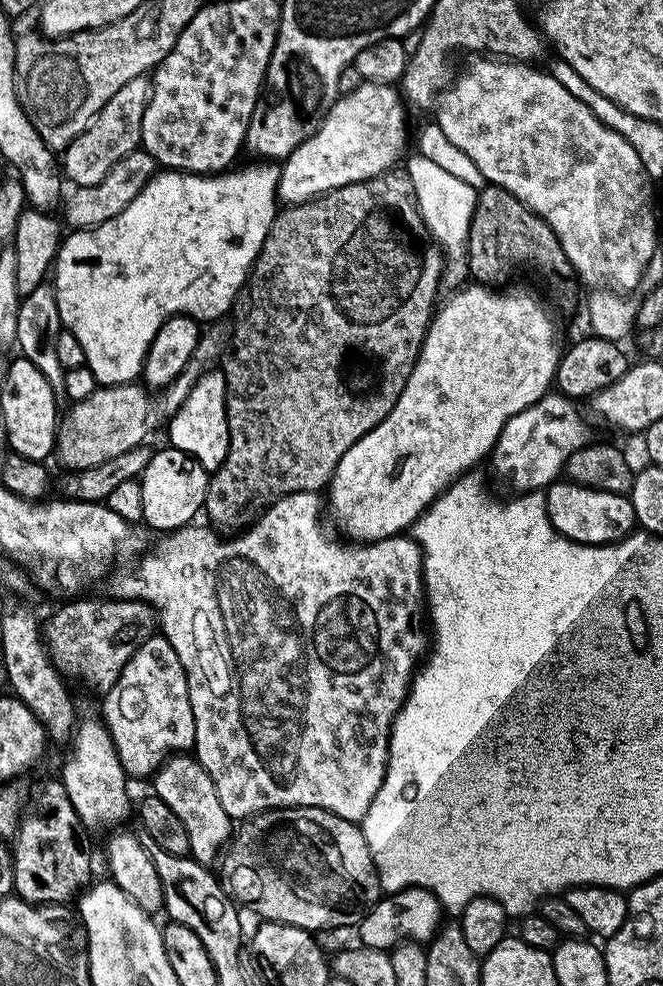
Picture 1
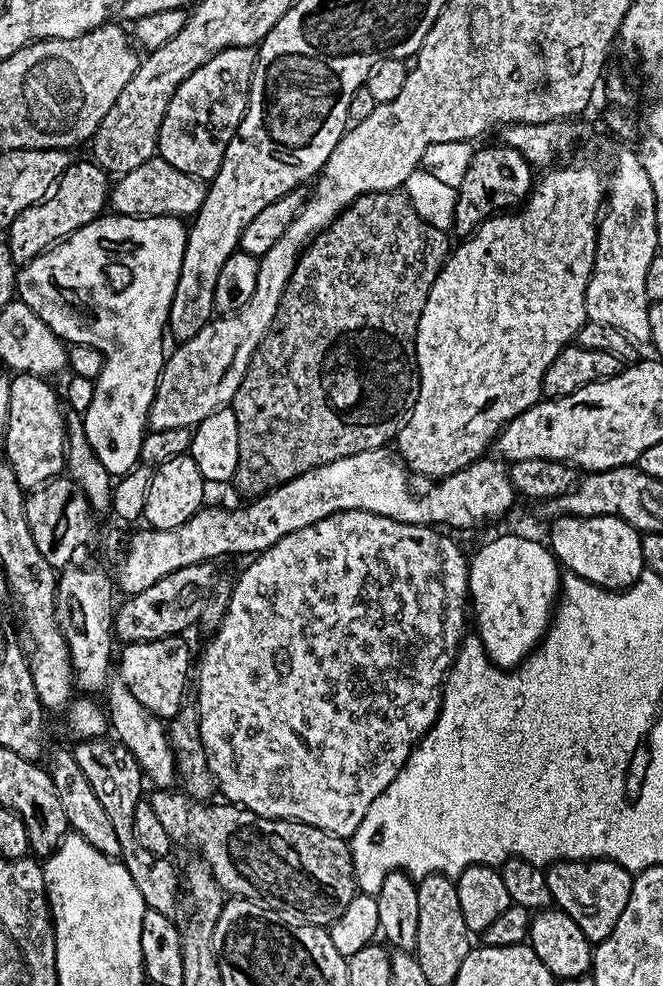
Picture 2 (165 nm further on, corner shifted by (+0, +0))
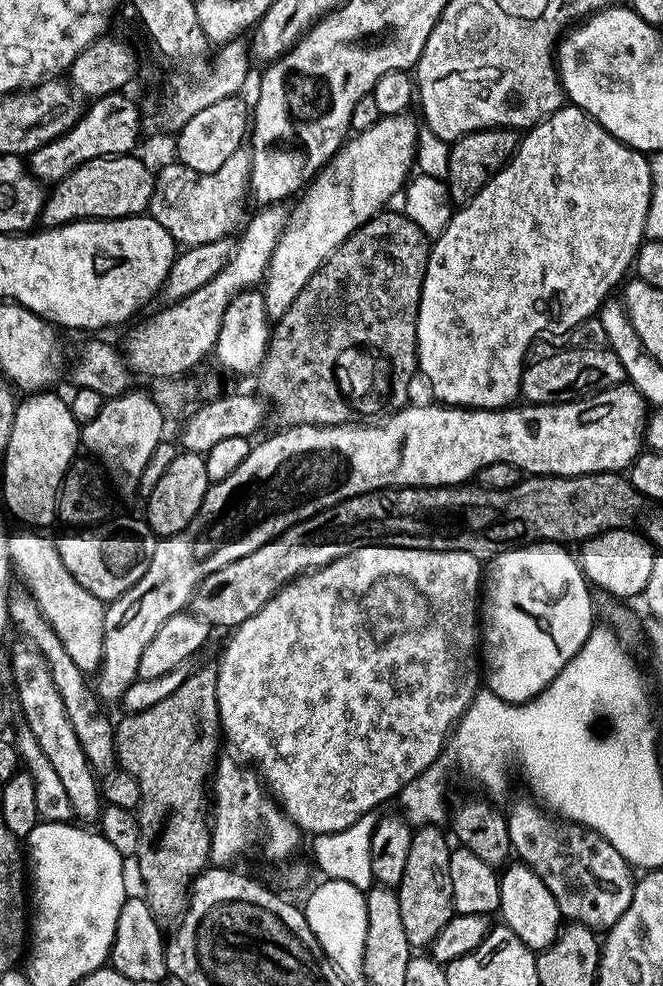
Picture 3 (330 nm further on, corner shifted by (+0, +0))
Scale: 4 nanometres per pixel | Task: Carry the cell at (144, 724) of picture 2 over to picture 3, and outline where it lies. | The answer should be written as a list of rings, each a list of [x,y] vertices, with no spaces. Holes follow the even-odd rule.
[[[20,530],[17,534],[9,535],[8,538],[8,557],[12,560],[12,567],[15,575],[20,576],[23,587],[36,599],[36,604],[42,610],[42,614],[50,622],[50,626],[54,630],[54,634],[58,634],[58,638],[62,641],[62,646],[66,646],[66,654],[70,654],[70,658],[74,662],[74,666],[78,666],[78,670],[82,670],[85,674],[92,674],[99,669],[102,662],[102,642],[104,641],[104,610],[106,604],[96,598],[94,594],[90,594],[85,587],[80,586],[74,580],[73,575],[66,570],[62,559],[59,557],[56,549],[56,540],[48,534],[41,534],[36,530]]]

